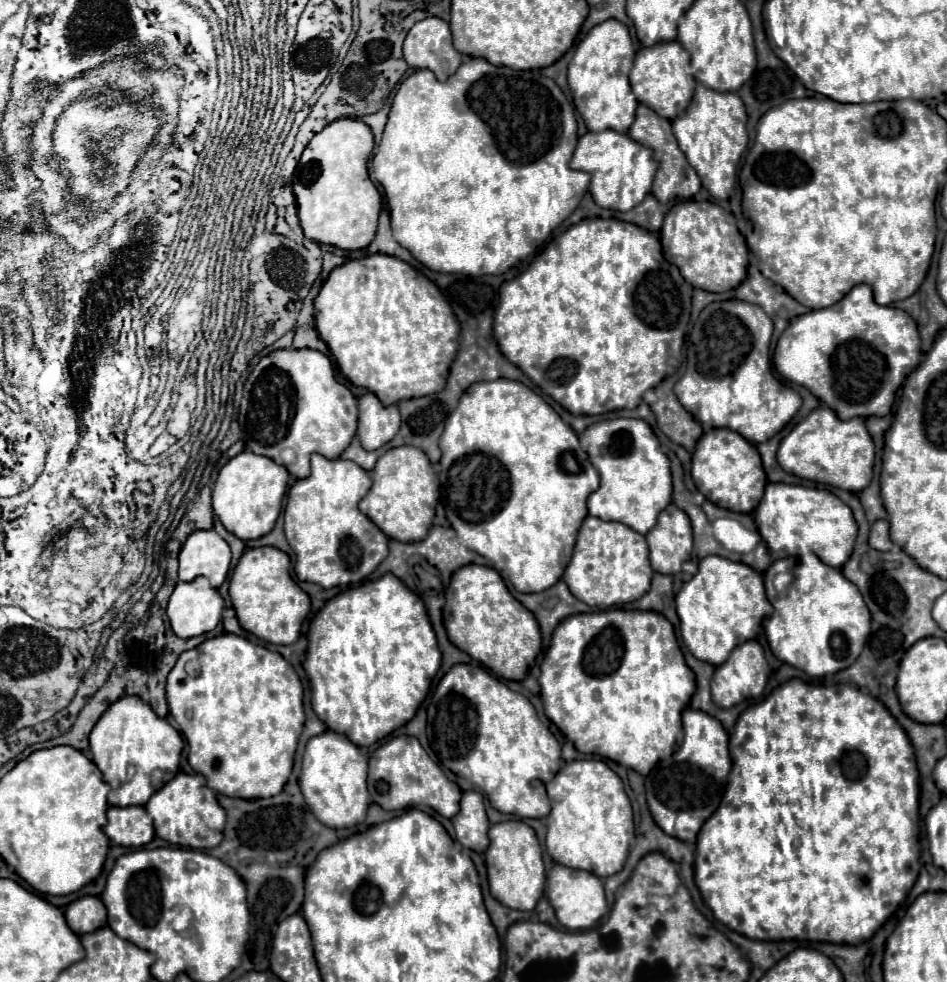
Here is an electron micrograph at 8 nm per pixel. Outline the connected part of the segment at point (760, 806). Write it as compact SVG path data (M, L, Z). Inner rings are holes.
M791 679L777 687L767 699L749 707L735 723L735 731L729 739L729 753L733 767L729 771L729 791L723 797L719 809L703 823L697 835L695 855L695 883L703 895L705 905L713 911L715 919L729 929L757 941L825 941L835 945L859 945L869 941L875 931L895 913L905 901L921 868L918 838L919 773L915 765L915 753L903 727L891 717L881 701L859 691L851 685L807 685L801 679Z

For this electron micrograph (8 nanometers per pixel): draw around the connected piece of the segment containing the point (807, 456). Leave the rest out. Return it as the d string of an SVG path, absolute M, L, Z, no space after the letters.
M813 409L779 445L777 463L801 479L827 483L851 493L859 493L871 483L873 477L875 445L861 417L841 421L833 409Z

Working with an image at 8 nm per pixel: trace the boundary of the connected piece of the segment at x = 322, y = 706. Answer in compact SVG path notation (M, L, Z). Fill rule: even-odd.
M387 573L377 581L351 587L325 603L309 625L309 647L303 669L311 683L311 703L317 717L329 731L345 735L357 747L369 747L415 717L439 665L441 651L423 601L393 573Z

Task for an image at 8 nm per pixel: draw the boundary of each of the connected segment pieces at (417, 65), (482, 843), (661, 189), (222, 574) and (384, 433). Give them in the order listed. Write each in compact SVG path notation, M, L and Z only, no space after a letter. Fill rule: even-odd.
M427 17L415 23L405 41L403 57L413 69L429 69L439 81L451 77L461 65L461 53L453 47L449 23L439 17Z
M465 791L461 799L461 811L453 817L453 827L461 847L483 853L489 847L489 821L483 805L483 797L477 791Z
M639 105L637 107L637 117L635 117L635 123L631 125L629 133L627 133L633 141L641 143L643 147L649 147L653 149L655 153L655 159L659 161L659 169L655 173L655 179L653 179L653 189L651 193L655 195L655 199L659 203L669 203L669 201L675 201L675 199L691 199L699 189L701 189L701 181L695 173L695 169L691 169L691 165L687 165L687 159L683 157L683 151L679 149L677 141L675 141L675 135L671 131L671 121L659 117L655 111L651 111L649 107L645 105Z
M195 531L185 541L179 553L179 579L193 581L195 577L207 577L211 585L221 587L231 567L229 545L213 531Z
M373 393L359 397L359 429L357 437L367 451L375 451L389 443L399 431L397 405L385 407Z

